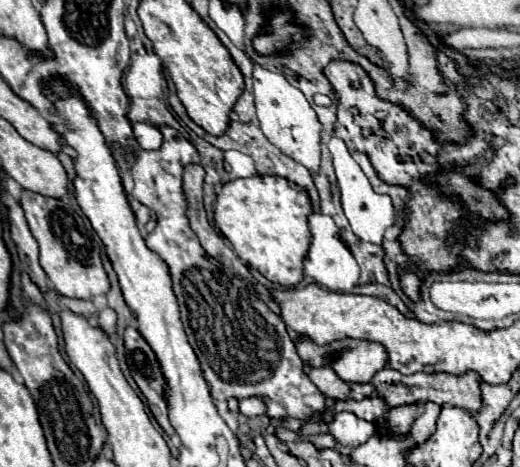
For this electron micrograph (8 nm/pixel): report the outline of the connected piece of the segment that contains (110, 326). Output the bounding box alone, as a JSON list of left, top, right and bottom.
[98,309,116,339]

